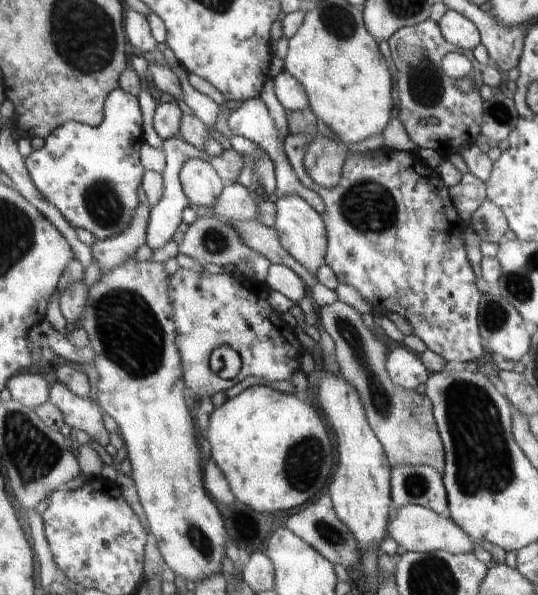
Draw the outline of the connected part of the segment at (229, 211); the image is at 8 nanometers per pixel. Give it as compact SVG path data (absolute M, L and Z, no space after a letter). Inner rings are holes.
M238 183L224 186L209 209L218 217L232 221L258 221L258 205L251 190Z

